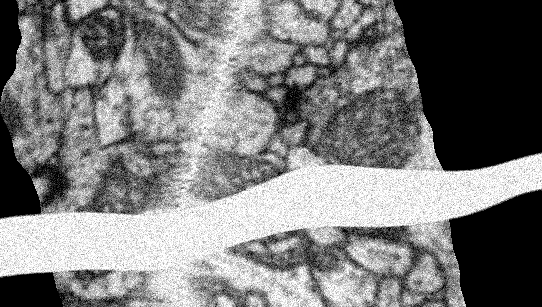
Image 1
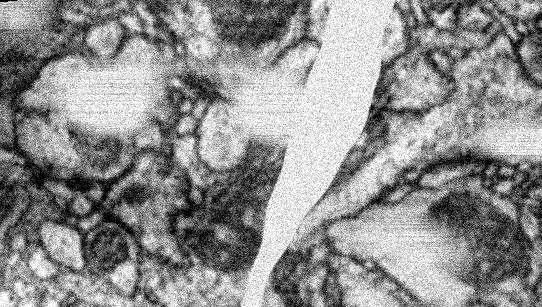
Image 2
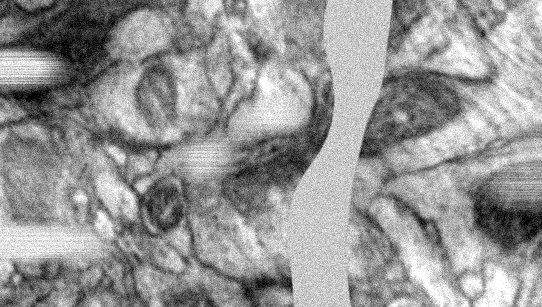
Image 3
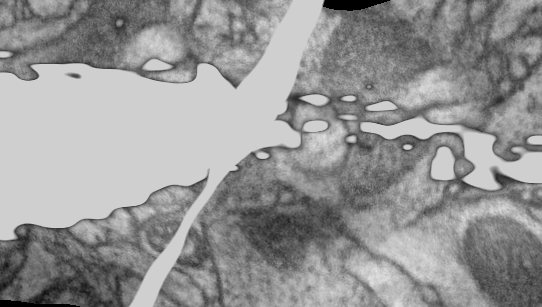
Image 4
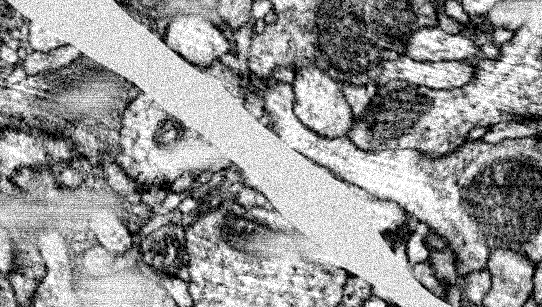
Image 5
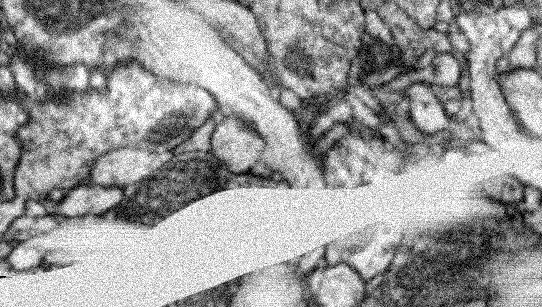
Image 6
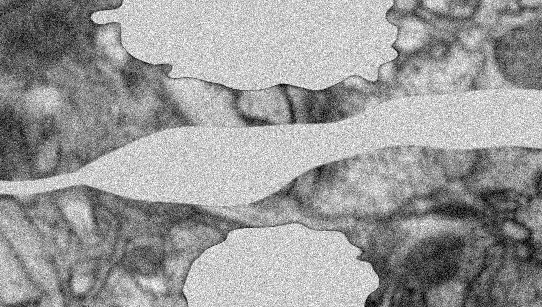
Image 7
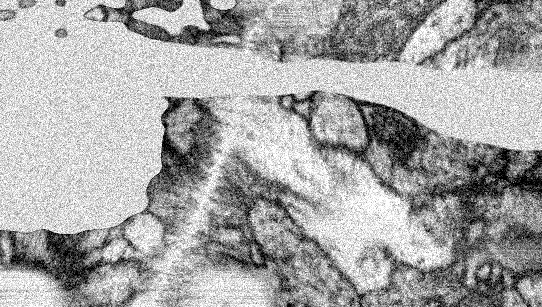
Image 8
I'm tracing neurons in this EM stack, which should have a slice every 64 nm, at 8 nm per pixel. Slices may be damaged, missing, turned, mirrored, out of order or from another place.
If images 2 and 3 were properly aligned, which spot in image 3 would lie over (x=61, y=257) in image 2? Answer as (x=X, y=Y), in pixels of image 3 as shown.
(x=123, y=219)

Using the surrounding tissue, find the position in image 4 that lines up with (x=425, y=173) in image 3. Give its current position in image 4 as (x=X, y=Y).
(x=410, y=231)

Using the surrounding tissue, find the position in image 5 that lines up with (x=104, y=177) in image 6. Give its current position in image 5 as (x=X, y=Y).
(x=447, y=65)

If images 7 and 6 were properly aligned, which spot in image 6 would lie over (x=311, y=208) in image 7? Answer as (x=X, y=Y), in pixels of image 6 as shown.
(x=204, y=98)

